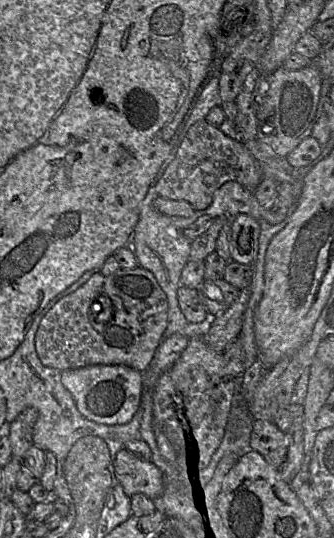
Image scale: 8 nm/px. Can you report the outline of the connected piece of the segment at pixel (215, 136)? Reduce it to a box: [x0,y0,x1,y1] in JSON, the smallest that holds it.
[154,120,263,210]

